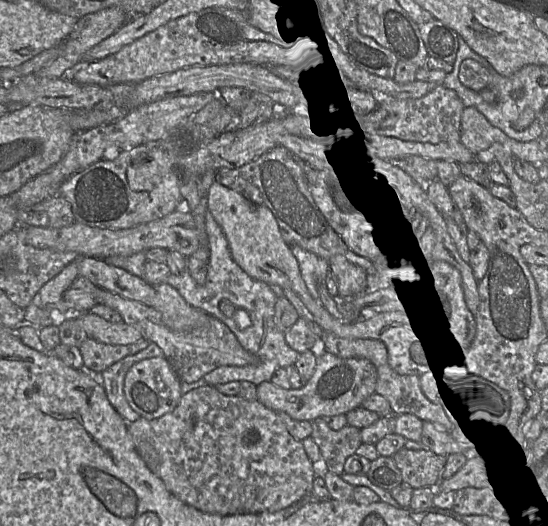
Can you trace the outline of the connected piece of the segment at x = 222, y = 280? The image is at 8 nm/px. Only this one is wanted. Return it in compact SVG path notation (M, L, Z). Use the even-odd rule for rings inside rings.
M209 209L205 213L205 224L209 249L206 282L203 285L197 283L188 270L180 274L171 273L164 282L176 288L189 305L200 308L225 323L235 334L242 347L254 354L258 361L246 366L220 366L207 373L203 379L211 386L232 381L250 381L256 385L264 381L271 381L276 370L294 366L300 355L287 344L285 332L280 331L275 325L275 303L277 296L283 294L283 289L272 290L265 282L249 276L234 261L228 240ZM222 300L229 300L234 305L234 311L236 309L245 310L250 317L250 325L248 327L238 326L233 317L227 316L221 310L220 303Z

